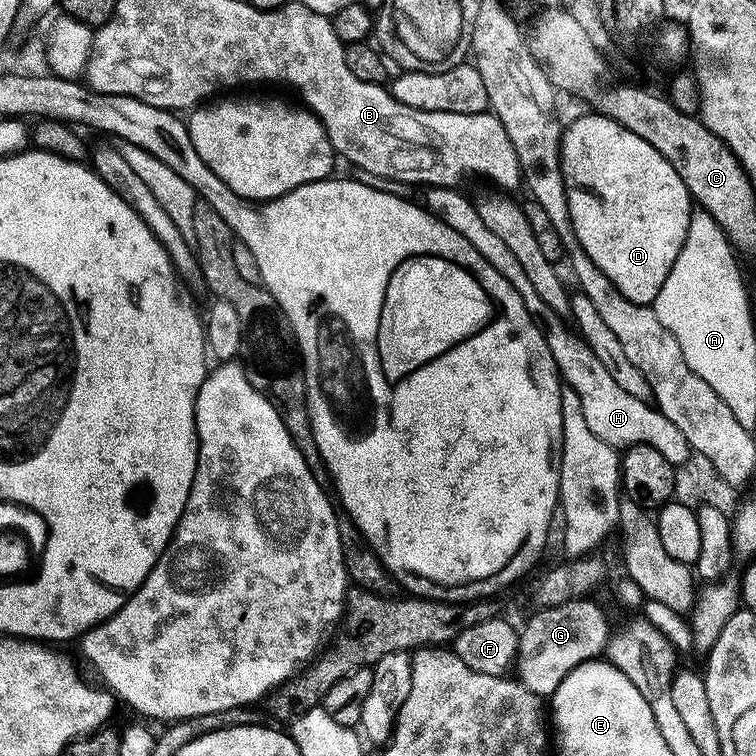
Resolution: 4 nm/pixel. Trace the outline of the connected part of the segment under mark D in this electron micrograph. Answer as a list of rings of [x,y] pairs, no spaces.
[[[587,115],[563,129],[560,143],[564,183],[576,237],[586,254],[590,254],[594,266],[598,266],[630,302],[655,305],[662,286],[666,286],[666,278],[670,278],[670,270],[674,270],[674,262],[678,262],[678,254],[684,249],[694,211],[692,195],[688,193],[686,182],[678,178],[678,170],[674,170],[650,142],[604,116]]]

